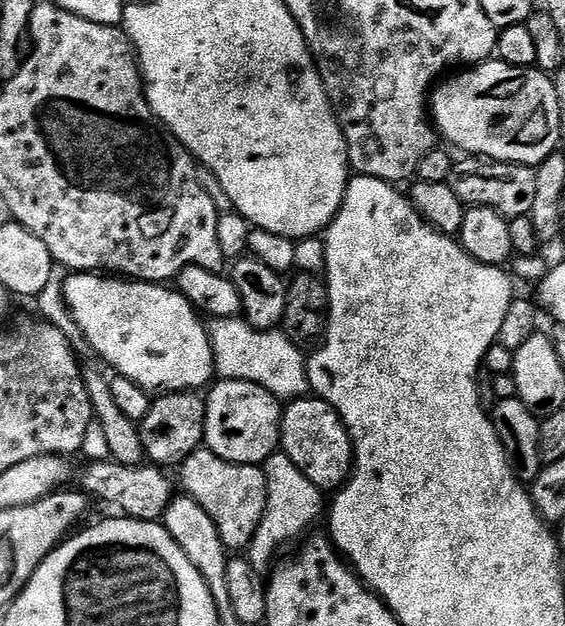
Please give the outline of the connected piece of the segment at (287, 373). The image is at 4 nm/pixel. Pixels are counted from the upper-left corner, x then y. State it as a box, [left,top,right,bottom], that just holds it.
[207,316,310,404]

